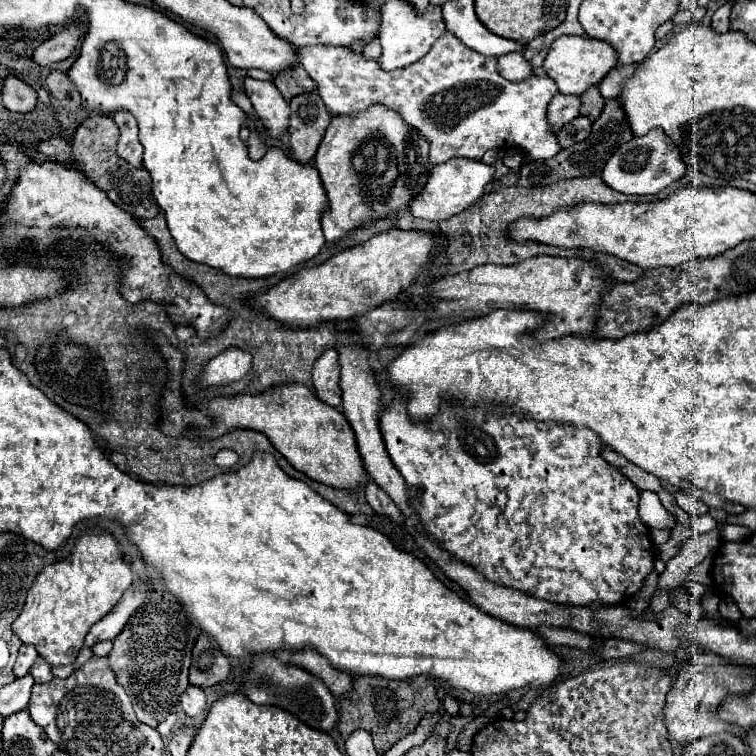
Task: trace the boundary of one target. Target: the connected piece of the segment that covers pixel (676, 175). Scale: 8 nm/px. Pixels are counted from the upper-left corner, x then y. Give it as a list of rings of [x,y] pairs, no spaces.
[[[655,128],[647,132],[647,136],[633,138],[631,142],[623,144],[615,152],[615,156],[611,156],[611,160],[605,164],[601,176],[605,184],[617,192],[645,196],[645,194],[661,192],[665,186],[679,180],[683,174],[685,174],[685,164],[679,156],[679,150],[663,130]]]

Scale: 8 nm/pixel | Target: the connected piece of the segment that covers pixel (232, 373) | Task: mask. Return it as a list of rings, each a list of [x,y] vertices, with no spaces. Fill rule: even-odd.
[[[231,348],[207,364],[201,376],[201,384],[207,386],[229,384],[241,380],[249,370],[251,370],[251,354],[247,356],[247,352],[241,352],[239,348]]]

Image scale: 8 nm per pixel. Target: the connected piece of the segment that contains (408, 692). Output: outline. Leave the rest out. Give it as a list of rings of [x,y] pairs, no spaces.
[[[353,676],[353,688],[339,696],[339,732],[349,738],[355,730],[365,728],[371,732],[375,748],[385,754],[395,742],[415,730],[419,720],[439,710],[439,698],[431,676],[415,676],[409,680],[385,680],[381,676]]]

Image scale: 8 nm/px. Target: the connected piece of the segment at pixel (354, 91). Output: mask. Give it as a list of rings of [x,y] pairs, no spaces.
[[[449,32],[419,62],[395,72],[381,70],[377,60],[365,60],[349,48],[293,46],[293,50],[299,64],[317,82],[317,92],[333,116],[357,116],[371,104],[393,108],[429,140],[431,164],[443,164],[457,156],[481,160],[487,150],[505,144],[523,148],[535,160],[551,158],[561,150],[555,134],[547,134],[545,124],[545,108],[557,94],[555,82],[535,74],[523,82],[509,82],[499,76],[497,58],[467,48]]]

